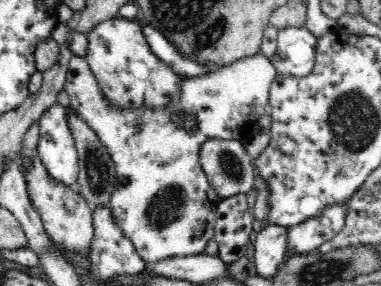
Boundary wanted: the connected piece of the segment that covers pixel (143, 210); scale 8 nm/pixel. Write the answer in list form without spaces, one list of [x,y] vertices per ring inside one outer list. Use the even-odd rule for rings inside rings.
[[[305,26],[302,28],[279,29],[277,48],[269,59],[262,53],[234,61],[200,76],[192,76],[181,82],[181,95],[177,101],[172,101],[161,109],[132,109],[122,111],[112,107],[98,89],[98,81],[90,70],[85,57],[74,55],[69,62],[65,90],[69,94],[70,107],[86,121],[90,129],[98,136],[105,151],[117,171],[117,185],[110,198],[109,208],[113,215],[115,226],[128,238],[144,264],[159,263],[172,257],[189,257],[204,253],[206,244],[216,233],[216,214],[219,202],[223,200],[202,169],[199,151],[202,143],[209,138],[225,138],[240,140],[246,144],[252,140],[259,130],[260,116],[268,113],[270,87],[276,75],[290,77],[308,76],[315,65],[317,36],[314,36]],[[190,119],[192,124],[185,126]]]

